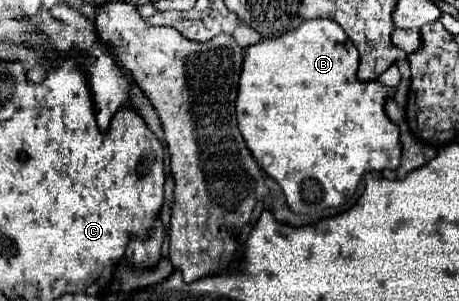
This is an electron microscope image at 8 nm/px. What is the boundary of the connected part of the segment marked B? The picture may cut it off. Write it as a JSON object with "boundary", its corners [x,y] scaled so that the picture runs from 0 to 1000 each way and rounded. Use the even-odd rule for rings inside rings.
{"boundary":[[[678,63],[678,70],[664,70],[643,103],[634,103],[634,110],[608,123],[608,130],[573,130],[560,150],[538,156],[538,169],[534,169],[529,236],[525,236],[525,262],[521,262],[521,316],[516,316],[516,402],[521,402],[521,429],[525,429],[525,449],[529,449],[534,475],[538,475],[542,502],[560,528],[564,555],[612,615],[612,628],[621,641],[621,661],[625,661],[625,681],[634,688],[638,708],[673,714],[682,701],[699,701],[699,694],[712,694],[712,688],[752,681],[773,648],[782,595],[800,568],[865,561],[869,542],[874,542],[869,422],[861,409],[852,409],[847,389],[839,382],[839,336],[847,322],[856,322],[856,296],[830,282],[826,269],[782,269],[778,262],[778,223],[782,223],[782,176],[778,176],[773,150],[756,130],[752,103],[730,70],[721,70],[721,63]]]}

